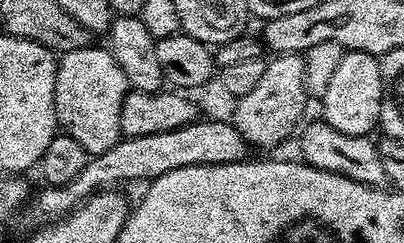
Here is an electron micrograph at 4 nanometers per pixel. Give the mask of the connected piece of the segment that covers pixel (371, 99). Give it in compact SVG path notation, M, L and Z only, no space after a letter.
M356 49L344 52L341 63L337 63L337 71L333 71L333 79L329 79L329 87L325 87L321 98L323 104L322 120L329 123L329 127L337 127L337 131L344 135L366 137L376 132L381 103L383 102L383 67L380 58L374 53L362 53Z

